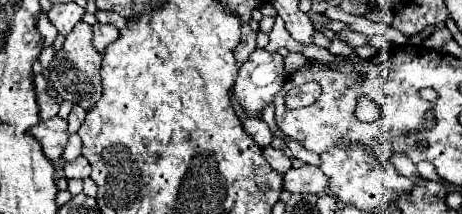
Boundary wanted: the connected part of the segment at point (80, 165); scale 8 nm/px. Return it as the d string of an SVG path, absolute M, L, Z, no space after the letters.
M79 156L79 158L71 160L71 162L65 162L63 170L65 170L65 178L67 180L69 178L87 178L89 172L91 172L91 166L89 166L85 156Z

